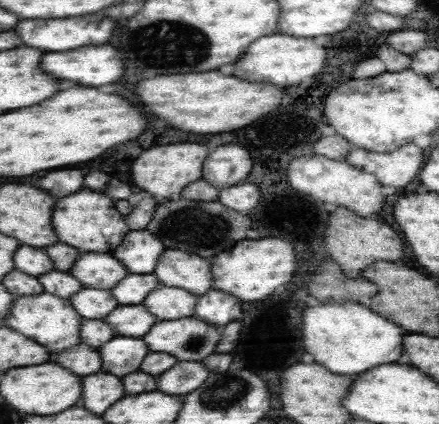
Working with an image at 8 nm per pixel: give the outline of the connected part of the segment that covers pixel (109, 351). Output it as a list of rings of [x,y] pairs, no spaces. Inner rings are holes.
[[[116,336],[107,344],[101,345],[99,354],[103,362],[103,372],[125,376],[139,370],[141,360],[147,356],[147,344],[143,340],[135,340],[131,336]]]

